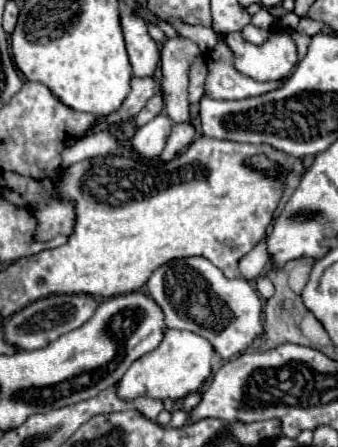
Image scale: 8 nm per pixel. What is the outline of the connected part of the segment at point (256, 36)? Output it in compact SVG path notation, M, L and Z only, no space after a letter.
M248 24L244 26L242 30L242 36L246 42L266 42L270 38L270 30L264 30L264 28L258 28L254 24Z

